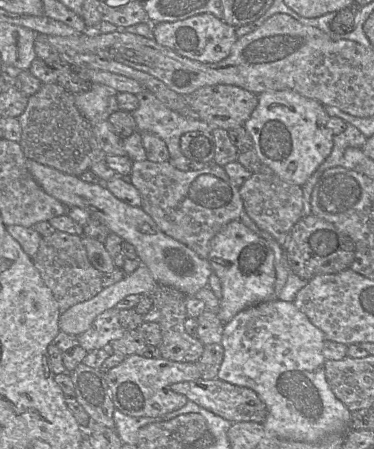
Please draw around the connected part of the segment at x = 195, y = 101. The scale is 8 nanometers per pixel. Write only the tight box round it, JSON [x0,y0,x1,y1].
[185,85,258,129]

